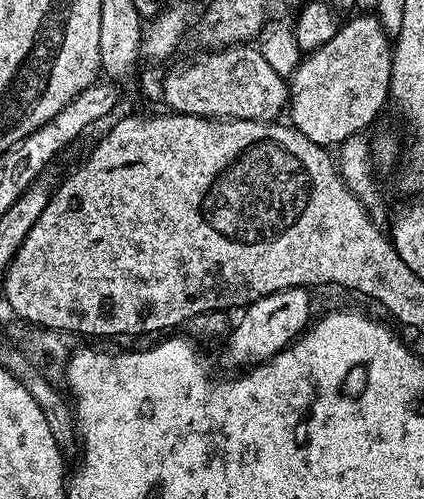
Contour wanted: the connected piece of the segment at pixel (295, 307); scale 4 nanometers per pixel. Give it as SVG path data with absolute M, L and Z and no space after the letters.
M292 286L286 290L275 292L271 296L263 296L250 306L240 311L241 319L232 323L228 331L229 343L225 346L225 362L237 368L252 368L273 358L289 343L300 338L303 331L310 325L309 312L313 302L309 299L310 291L303 286Z

